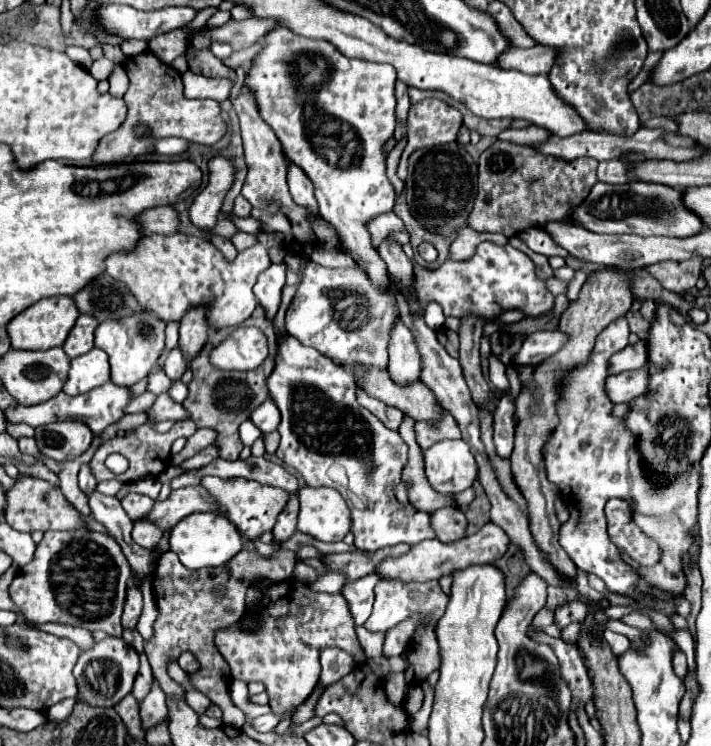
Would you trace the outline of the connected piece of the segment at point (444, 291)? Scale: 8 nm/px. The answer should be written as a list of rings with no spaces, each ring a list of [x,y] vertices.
[[[486,241],[480,243],[476,253],[466,261],[446,261],[434,271],[416,265],[414,275],[414,291],[422,307],[426,307],[428,301],[436,301],[446,317],[462,317],[466,313],[474,313],[480,317],[498,317],[508,309],[520,309],[530,317],[538,317],[540,313],[550,311],[554,305],[552,293],[542,281],[536,281],[534,277],[532,259],[512,245],[498,247]]]

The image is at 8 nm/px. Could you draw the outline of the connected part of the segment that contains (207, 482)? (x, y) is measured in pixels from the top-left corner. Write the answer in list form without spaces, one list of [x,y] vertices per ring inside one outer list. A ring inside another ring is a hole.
[[[204,475],[202,477],[202,487],[206,487],[206,491],[226,507],[226,515],[228,519],[248,537],[248,539],[258,539],[260,533],[264,531],[272,531],[274,521],[278,517],[278,513],[282,511],[282,507],[288,501],[288,493],[276,487],[266,487],[258,481],[252,479],[242,479],[242,477],[230,477],[230,479],[222,479],[222,477],[214,477],[214,475]]]

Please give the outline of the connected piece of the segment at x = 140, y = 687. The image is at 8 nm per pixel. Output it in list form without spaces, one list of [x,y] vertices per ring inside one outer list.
[[[140,653],[140,671],[136,675],[136,681],[134,681],[134,689],[132,689],[132,695],[142,701],[144,695],[150,691],[150,683],[152,683],[152,669],[150,669],[150,663],[146,659],[146,653]]]

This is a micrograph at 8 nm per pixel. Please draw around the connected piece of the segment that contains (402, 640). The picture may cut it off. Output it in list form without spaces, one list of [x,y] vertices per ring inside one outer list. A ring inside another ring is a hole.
[[[412,617],[408,621],[400,623],[398,627],[390,629],[386,633],[386,641],[384,641],[384,651],[382,651],[384,657],[400,655],[406,649],[406,645],[408,645],[410,637],[414,635],[414,631],[416,631],[416,617]]]

